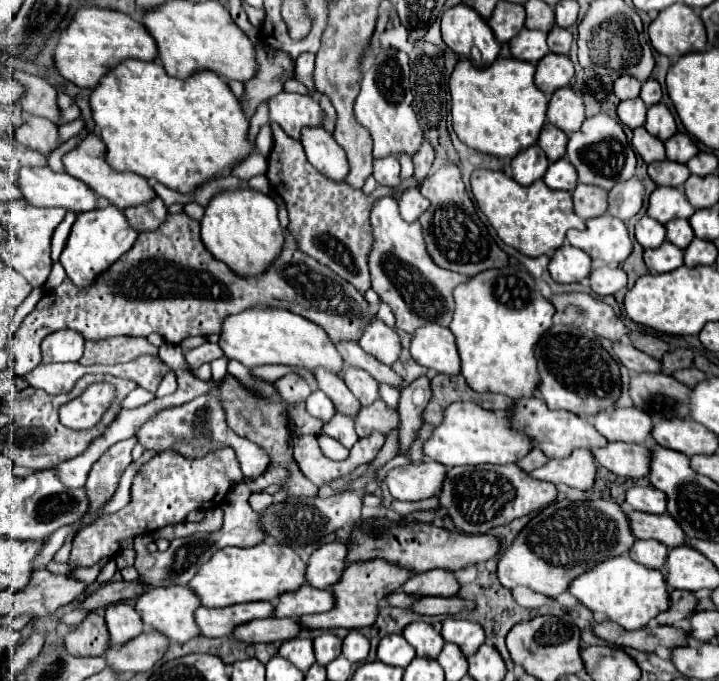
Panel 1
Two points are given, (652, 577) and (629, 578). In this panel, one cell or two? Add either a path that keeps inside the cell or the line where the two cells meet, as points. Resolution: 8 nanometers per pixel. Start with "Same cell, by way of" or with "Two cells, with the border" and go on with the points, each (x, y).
Same cell, by way of (643, 580)

